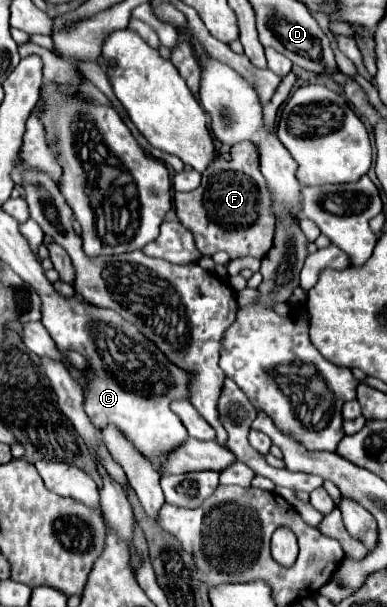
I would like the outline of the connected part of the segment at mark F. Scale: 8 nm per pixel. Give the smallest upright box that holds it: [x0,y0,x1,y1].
[174,141,276,259]

